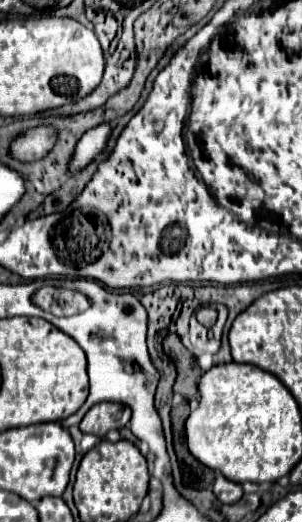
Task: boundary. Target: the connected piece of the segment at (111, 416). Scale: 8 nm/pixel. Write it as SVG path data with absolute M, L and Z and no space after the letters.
M97 403L79 423L81 433L105 437L111 429L121 429L129 423L131 409L121 403Z

